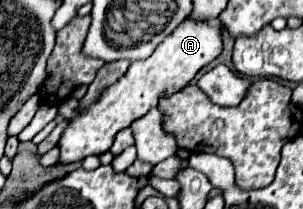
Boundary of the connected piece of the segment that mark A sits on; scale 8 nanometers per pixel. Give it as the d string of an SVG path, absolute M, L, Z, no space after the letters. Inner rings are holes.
M184 20L164 42L160 42L156 46L156 50L152 52L152 56L148 56L146 60L140 60L140 62L132 62L128 72L116 82L112 84L110 88L106 88L100 96L100 100L96 104L92 104L88 110L84 110L82 114L74 116L72 118L72 98L66 100L64 104L60 104L58 108L58 114L62 114L66 120L70 120L68 128L64 130L58 146L60 146L60 162L76 162L76 160L84 160L86 156L90 154L96 154L100 156L102 152L110 150L112 142L114 142L114 136L122 130L122 128L128 128L136 118L140 118L142 114L146 114L150 108L154 108L158 104L158 96L162 92L168 92L172 94L172 90L180 90L180 86L186 86L196 74L200 68L204 68L206 64L210 64L216 56L220 56L222 52L222 36L220 36L220 30L222 26L216 24L216 22L188 22Z

